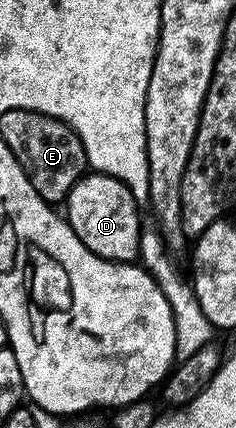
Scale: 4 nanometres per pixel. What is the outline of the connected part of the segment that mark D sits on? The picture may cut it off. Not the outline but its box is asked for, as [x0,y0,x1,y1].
[63,172,143,262]

